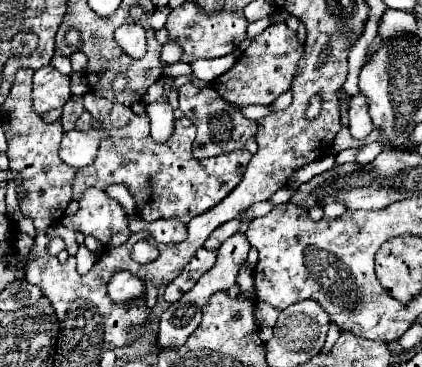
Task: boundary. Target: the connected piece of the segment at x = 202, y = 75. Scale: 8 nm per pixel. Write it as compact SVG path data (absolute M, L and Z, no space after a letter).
M232 52L228 56L214 58L214 60L198 60L198 62L192 64L192 72L194 72L194 76L198 80L214 82L214 78L218 78L220 74L224 74L226 70L230 70L236 62L238 62L238 54Z

